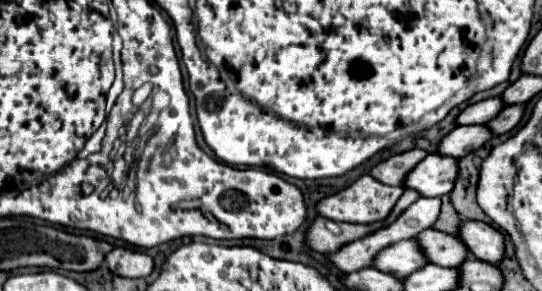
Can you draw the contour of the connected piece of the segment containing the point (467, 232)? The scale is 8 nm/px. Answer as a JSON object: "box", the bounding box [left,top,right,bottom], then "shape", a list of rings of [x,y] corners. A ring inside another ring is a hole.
{"box":[460,220,504,264],"shape":[[[464,220],[460,226],[460,236],[478,260],[490,264],[504,260],[504,234],[490,224]]]}

